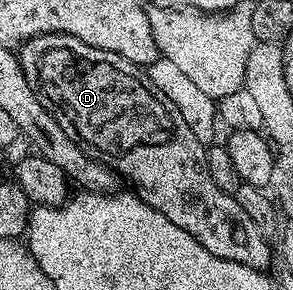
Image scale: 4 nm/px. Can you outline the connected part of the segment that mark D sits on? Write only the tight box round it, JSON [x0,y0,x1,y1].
[19,33,275,271]

